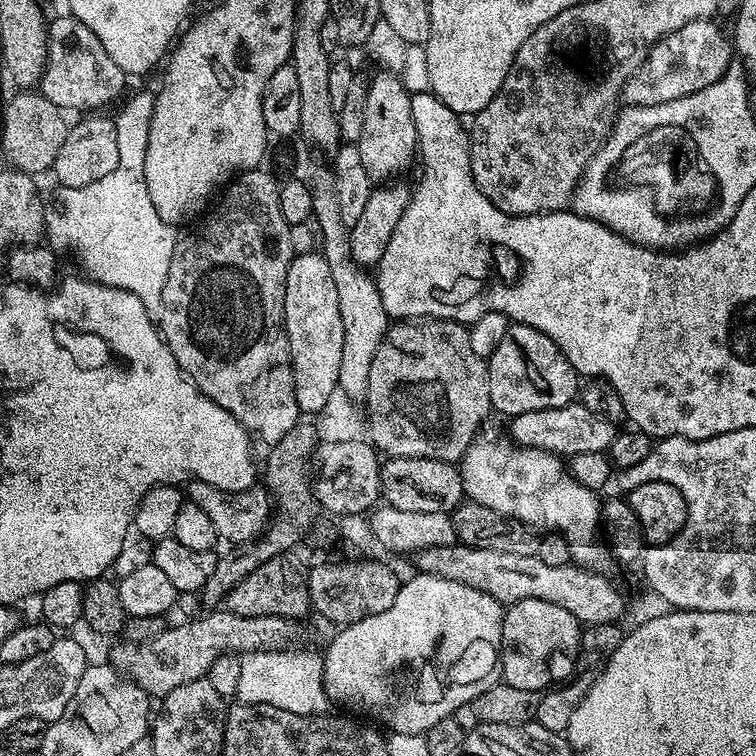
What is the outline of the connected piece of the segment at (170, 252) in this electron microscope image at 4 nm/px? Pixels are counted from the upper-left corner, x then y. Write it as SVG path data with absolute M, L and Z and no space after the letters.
M150 91L136 92L130 96L123 101L124 109L114 116L118 134L118 166L114 166L106 178L90 182L90 186L59 189L60 208L53 212L51 209L46 216L46 240L53 249L69 248L80 259L81 266L85 268L81 269L89 280L97 280L99 284L114 286L118 290L130 290L130 294L134 294L134 298L138 298L138 302L142 302L148 312L155 313L162 302L166 274L170 274L170 258L174 258L178 232L173 225L158 218L158 210L154 210L154 202L150 202L150 194L146 190L144 167L150 118L156 105L155 95Z

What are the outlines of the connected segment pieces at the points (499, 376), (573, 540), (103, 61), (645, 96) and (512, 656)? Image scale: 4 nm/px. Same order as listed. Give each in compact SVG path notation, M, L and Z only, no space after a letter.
M509 323L502 342L494 354L486 357L490 378L490 402L505 418L526 414L530 410L550 410L573 403L578 396L578 374L562 354L556 341L534 326Z
M491 426L485 427L459 460L465 497L471 503L498 510L498 514L512 516L530 529L564 536L568 540L571 563L591 572L607 573L614 557L607 543L596 541L596 535L599 537L602 532L601 497L578 483L561 457L537 448L519 447L501 436Z
M63 15L56 21L53 19L48 26L48 57L38 91L41 96L54 102L54 106L58 106L61 110L67 110L69 113L72 111L80 112L76 114L92 114L97 110L104 110L107 104L114 103L116 99L119 101L125 95L126 73L118 66L118 62L114 62L114 58L110 58L110 54L106 54L106 46L102 46L102 42L98 42L98 34L94 34L94 30L90 30L90 26L83 24L74 15Z
M712 18L686 22L677 32L663 36L650 50L647 58L644 59L644 65L624 83L623 103L633 108L658 106L662 102L674 102L674 98L686 98L686 94L694 94L698 90L706 90L706 86L710 86L713 82L718 82L718 78L722 78L722 74L726 74L729 64L733 63L734 48L725 30L723 32L715 24L716 22Z
M526 598L522 602L507 605L502 622L499 659L503 683L518 686L518 690L523 692L540 694L557 682L567 681L577 671L576 655L580 652L580 644L582 645L582 625L574 618L574 614L570 614L570 610L554 606L554 602L538 602L538 598Z

